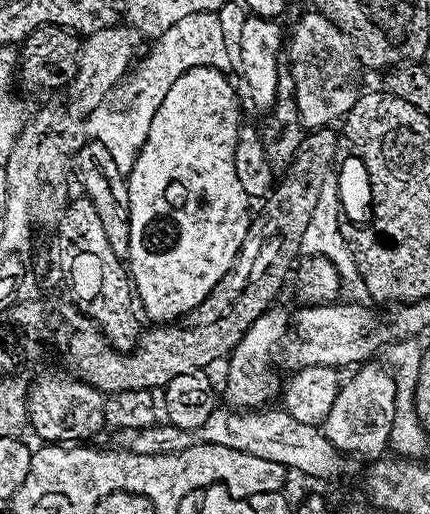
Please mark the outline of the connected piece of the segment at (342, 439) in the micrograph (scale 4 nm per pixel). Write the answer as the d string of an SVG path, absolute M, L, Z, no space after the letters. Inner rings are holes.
M362 364L356 370L358 373L342 384L323 426L325 437L346 455L358 453L361 457L377 459L390 444L389 436L397 410L397 383L394 374L384 364L375 364Z

